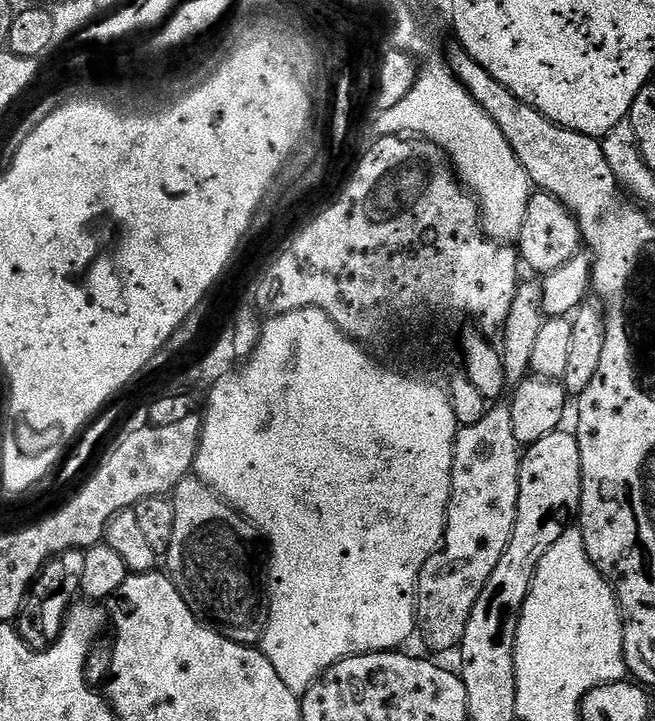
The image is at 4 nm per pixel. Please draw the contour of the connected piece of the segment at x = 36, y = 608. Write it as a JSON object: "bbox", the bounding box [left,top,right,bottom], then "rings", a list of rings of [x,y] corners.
{"bbox":[18,548,85,650],"rings":[[[71,548],[69,552],[53,556],[46,562],[43,570],[36,575],[36,580],[28,590],[28,597],[24,599],[24,605],[20,608],[18,617],[19,634],[30,647],[43,650],[59,640],[68,619],[68,609],[74,600],[72,595],[80,592],[85,562],[84,552],[79,548]]]}

